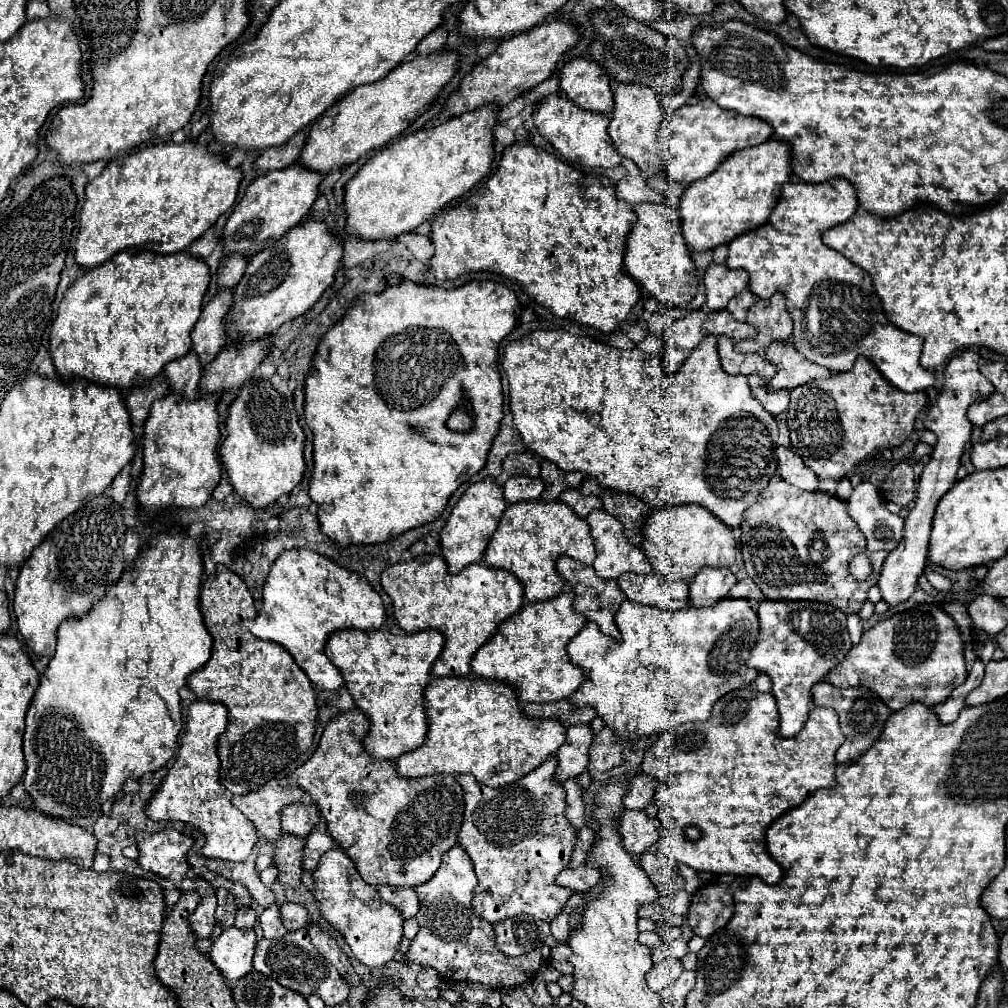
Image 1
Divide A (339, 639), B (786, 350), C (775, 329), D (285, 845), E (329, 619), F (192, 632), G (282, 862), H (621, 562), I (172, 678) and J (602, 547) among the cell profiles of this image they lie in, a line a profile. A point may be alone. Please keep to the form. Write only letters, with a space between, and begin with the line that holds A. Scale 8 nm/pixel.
A
B
C
D G
E
F I
H J

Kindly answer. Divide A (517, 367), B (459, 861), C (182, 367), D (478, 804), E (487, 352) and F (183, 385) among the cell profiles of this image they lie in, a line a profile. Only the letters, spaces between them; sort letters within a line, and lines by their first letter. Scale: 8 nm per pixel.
A
B
C F
D
E

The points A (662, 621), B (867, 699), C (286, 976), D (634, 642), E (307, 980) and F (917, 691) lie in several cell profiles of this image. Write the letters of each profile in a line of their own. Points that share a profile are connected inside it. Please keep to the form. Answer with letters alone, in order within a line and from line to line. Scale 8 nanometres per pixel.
A D
B
C E
F

